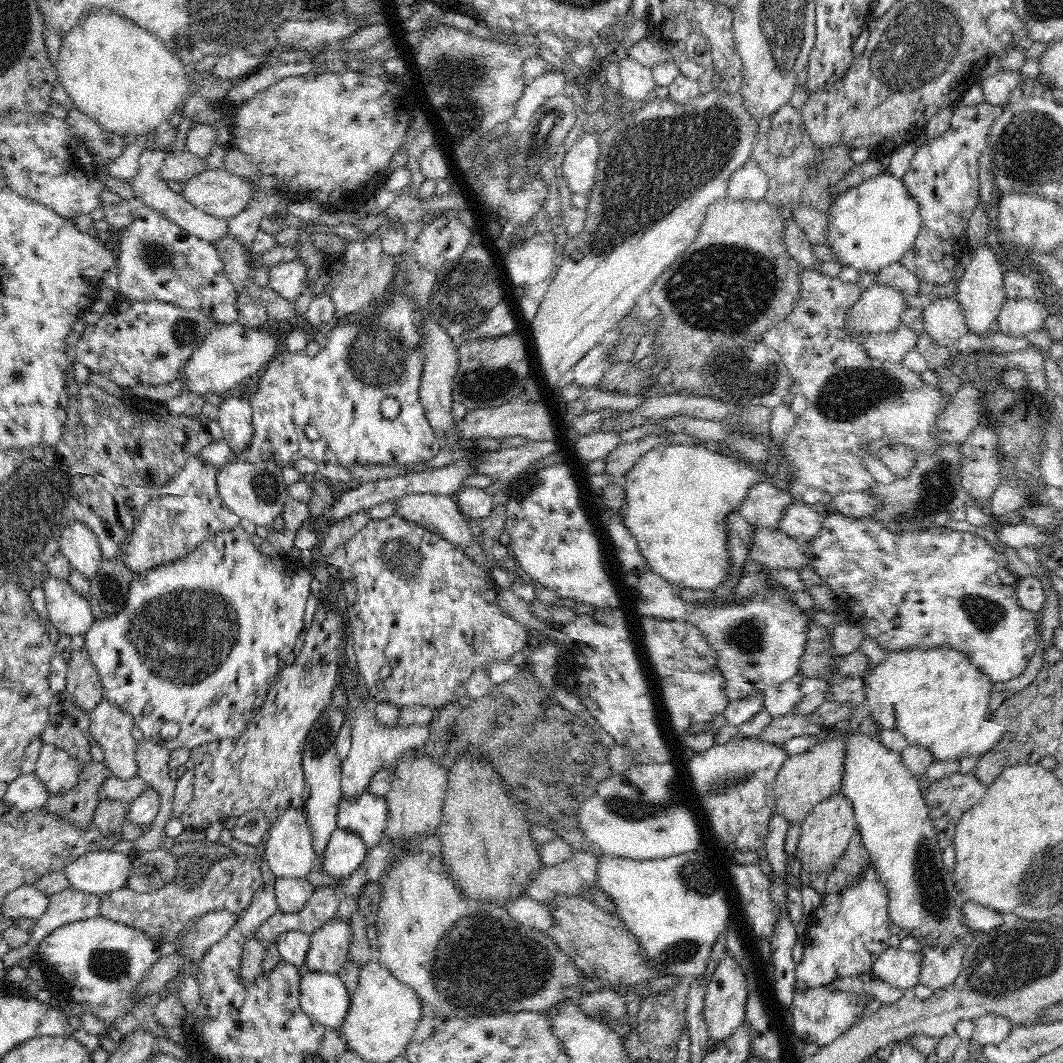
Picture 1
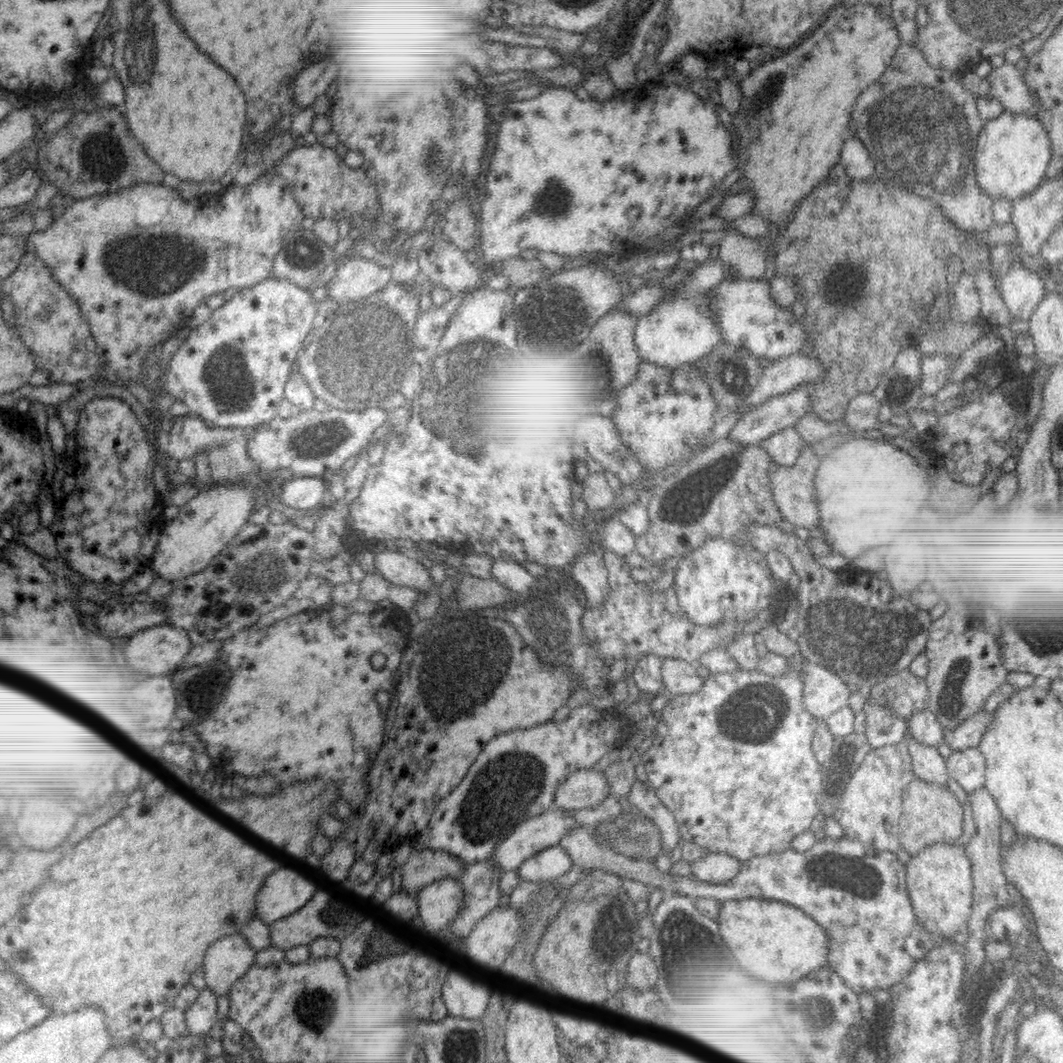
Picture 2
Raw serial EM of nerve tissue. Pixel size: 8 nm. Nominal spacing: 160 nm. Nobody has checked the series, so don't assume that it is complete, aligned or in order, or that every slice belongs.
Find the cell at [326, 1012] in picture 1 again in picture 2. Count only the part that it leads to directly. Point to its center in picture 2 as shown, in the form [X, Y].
[467, 989]

